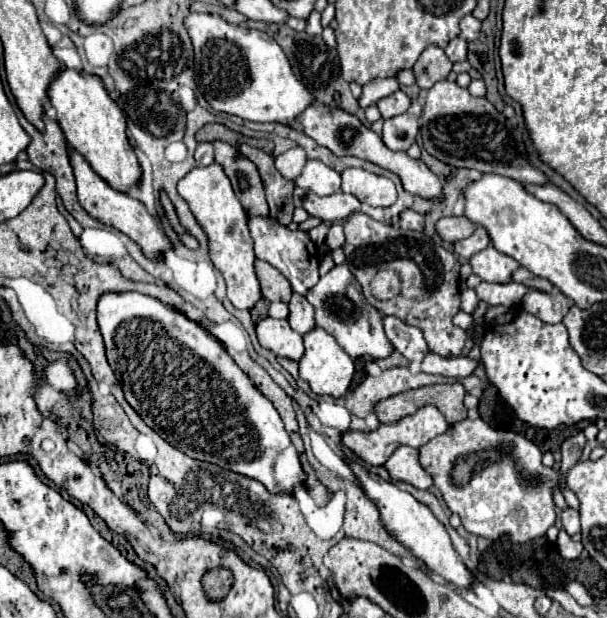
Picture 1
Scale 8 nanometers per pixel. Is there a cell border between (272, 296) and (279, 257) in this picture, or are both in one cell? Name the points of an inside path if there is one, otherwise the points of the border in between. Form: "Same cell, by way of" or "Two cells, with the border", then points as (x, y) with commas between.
Two cells, with the border (256, 259), (269, 262), (271, 266), (277, 268), (291, 283), (292, 292)

